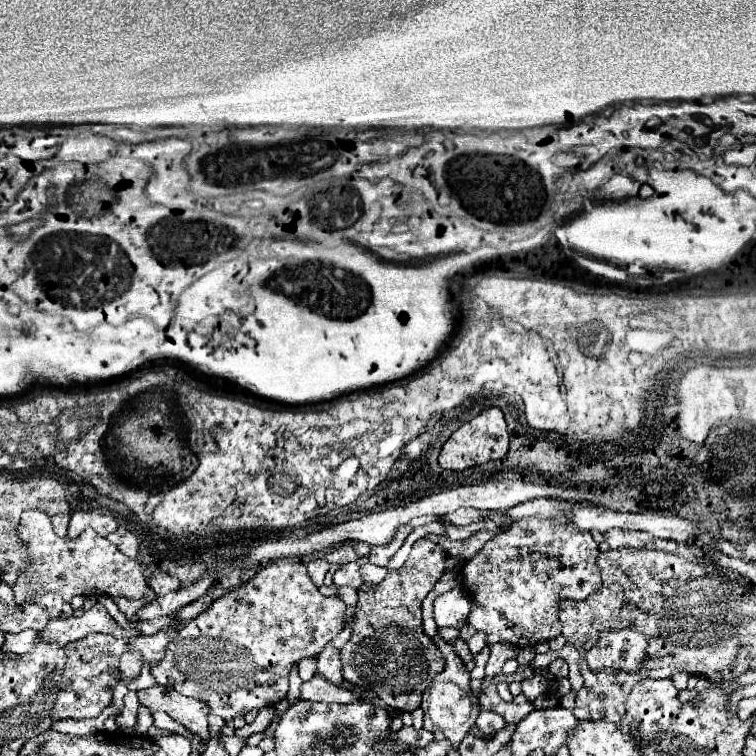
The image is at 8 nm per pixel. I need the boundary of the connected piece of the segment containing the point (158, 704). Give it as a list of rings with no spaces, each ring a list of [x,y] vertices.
[[[155,685],[137,691],[137,695],[139,701],[149,709],[167,711],[171,719],[175,719],[183,727],[189,727],[189,731],[199,735],[204,742],[209,740],[209,721],[207,721],[209,707],[203,701],[185,697],[177,693],[173,687],[165,687],[165,685]]]

